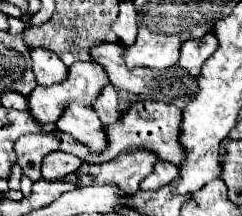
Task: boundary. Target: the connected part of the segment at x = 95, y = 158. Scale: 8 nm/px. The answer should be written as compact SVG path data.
M139 100L139 102L133 102L131 108L125 112L125 118L119 122L119 124L113 124L109 128L105 128L107 132L107 138L111 142L111 146L101 152L101 154L93 154L89 152L87 146L79 144L75 138L63 134L61 136L61 150L65 152L71 152L75 156L79 156L83 162L89 162L89 164L99 164L99 162L109 162L113 160L115 156L119 156L123 150L129 150L133 146L143 146L143 148L149 148L153 152L157 152L157 156L161 160L167 160L175 166L179 166L183 162L183 148L179 148L179 120L183 116L183 110L177 108L175 104L171 102L161 102L161 100Z

